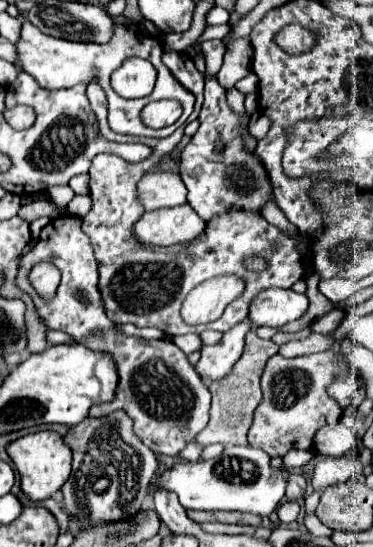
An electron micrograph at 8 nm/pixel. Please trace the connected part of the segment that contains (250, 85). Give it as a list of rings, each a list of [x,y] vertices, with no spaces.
[[[250,72],[248,76],[235,83],[235,87],[237,87],[237,89],[239,89],[241,93],[256,92],[258,89],[258,85],[258,77],[253,72]]]

